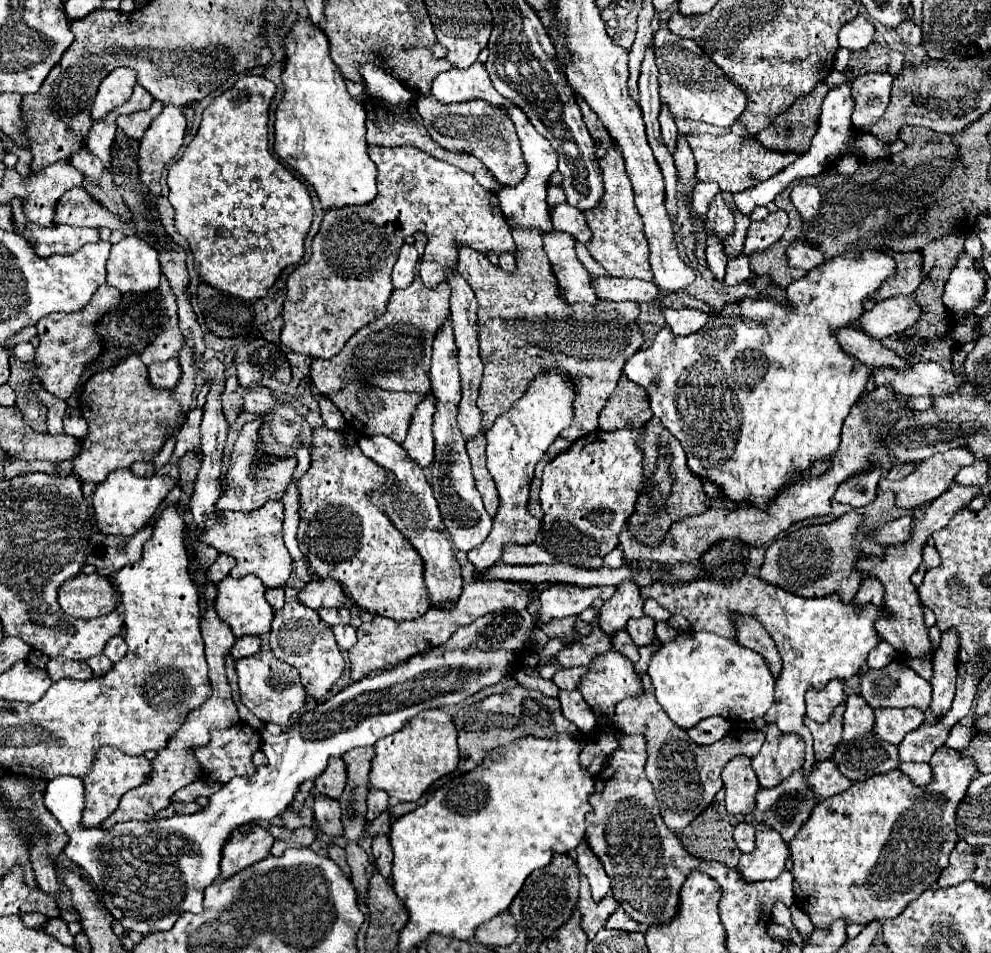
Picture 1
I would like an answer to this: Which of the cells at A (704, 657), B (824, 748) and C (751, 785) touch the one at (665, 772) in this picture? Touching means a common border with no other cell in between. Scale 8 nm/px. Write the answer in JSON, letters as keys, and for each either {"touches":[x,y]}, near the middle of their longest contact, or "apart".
{"A":{"touches":[666,713]},"B":"apart","C":{"touches":[727,763]}}

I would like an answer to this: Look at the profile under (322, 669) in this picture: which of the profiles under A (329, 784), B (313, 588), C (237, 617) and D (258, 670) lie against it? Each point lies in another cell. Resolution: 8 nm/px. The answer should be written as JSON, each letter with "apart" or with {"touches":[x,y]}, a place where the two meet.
{"A":"apart","B":{"touches":[307,605]},"C":{"touches":[271,622]},"D":{"touches":[293,667]}}

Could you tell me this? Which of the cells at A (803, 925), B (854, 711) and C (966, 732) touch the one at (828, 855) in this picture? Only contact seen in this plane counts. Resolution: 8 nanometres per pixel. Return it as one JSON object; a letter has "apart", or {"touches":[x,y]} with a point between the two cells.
{"A":{"touches":[805,914]},"B":{"touches":[874,775]},"C":{"touches":[952,747]}}

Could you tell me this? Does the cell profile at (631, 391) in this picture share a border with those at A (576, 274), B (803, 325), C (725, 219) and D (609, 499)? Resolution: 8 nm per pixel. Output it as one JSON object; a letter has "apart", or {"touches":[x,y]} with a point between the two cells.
{"A":"apart","B":{"touches":[637,384]},"C":"apart","D":{"touches":[620,429]}}

